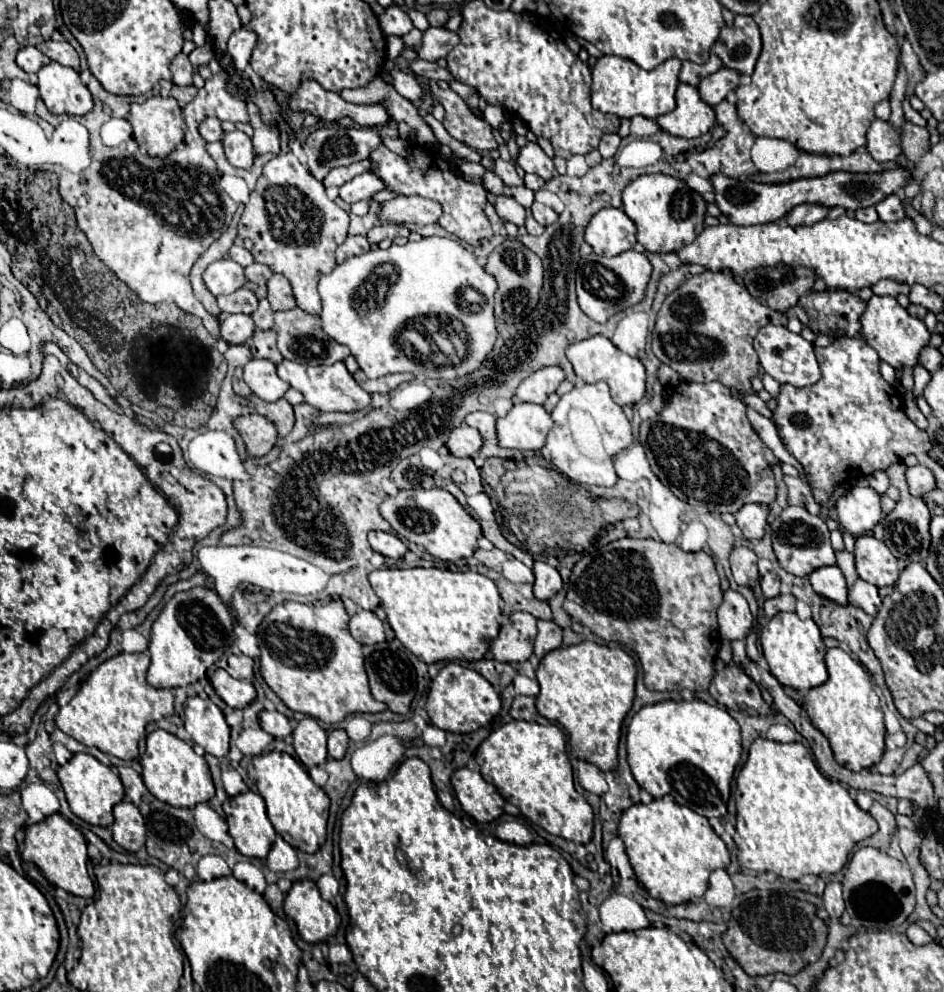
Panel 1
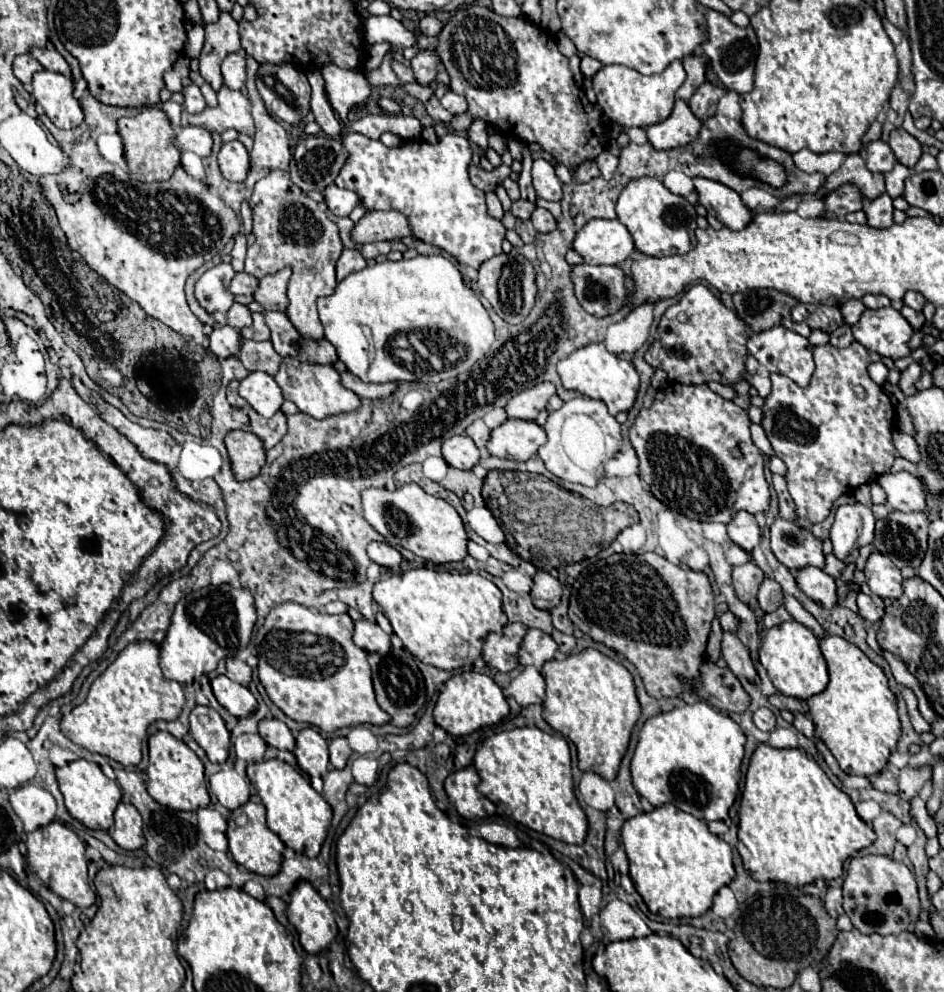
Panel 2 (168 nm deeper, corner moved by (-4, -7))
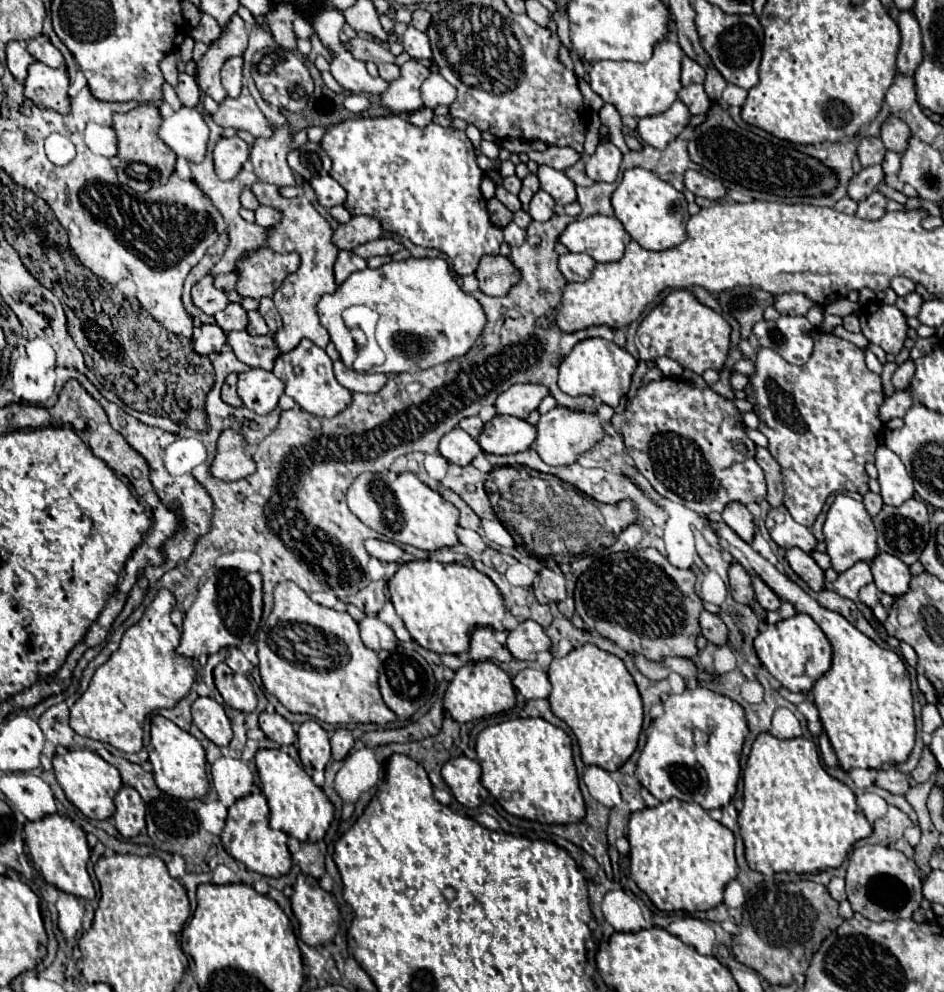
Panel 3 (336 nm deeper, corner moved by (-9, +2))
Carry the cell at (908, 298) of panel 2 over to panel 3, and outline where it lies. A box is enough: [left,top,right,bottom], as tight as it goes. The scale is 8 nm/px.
[890,277,916,297]

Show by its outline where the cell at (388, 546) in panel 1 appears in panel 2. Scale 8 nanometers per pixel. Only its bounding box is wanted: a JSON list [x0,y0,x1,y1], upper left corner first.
[367,542,401,570]

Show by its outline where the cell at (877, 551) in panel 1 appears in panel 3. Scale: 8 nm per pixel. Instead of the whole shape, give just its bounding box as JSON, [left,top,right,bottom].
[872,553,910,595]

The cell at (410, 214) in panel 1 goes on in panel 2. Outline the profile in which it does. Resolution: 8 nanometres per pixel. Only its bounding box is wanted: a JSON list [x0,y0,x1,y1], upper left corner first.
[351,212,409,244]

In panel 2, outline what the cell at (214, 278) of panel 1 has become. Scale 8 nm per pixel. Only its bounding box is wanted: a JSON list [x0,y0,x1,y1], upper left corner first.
[195,262,235,314]

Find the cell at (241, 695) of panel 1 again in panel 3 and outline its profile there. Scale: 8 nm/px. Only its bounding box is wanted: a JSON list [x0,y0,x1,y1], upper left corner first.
[214,663,256,711]

